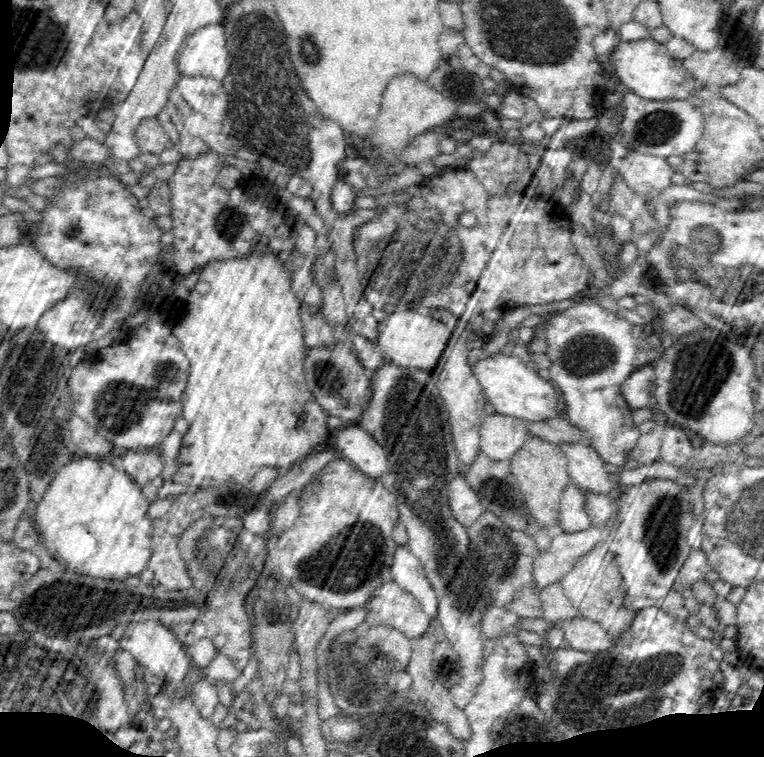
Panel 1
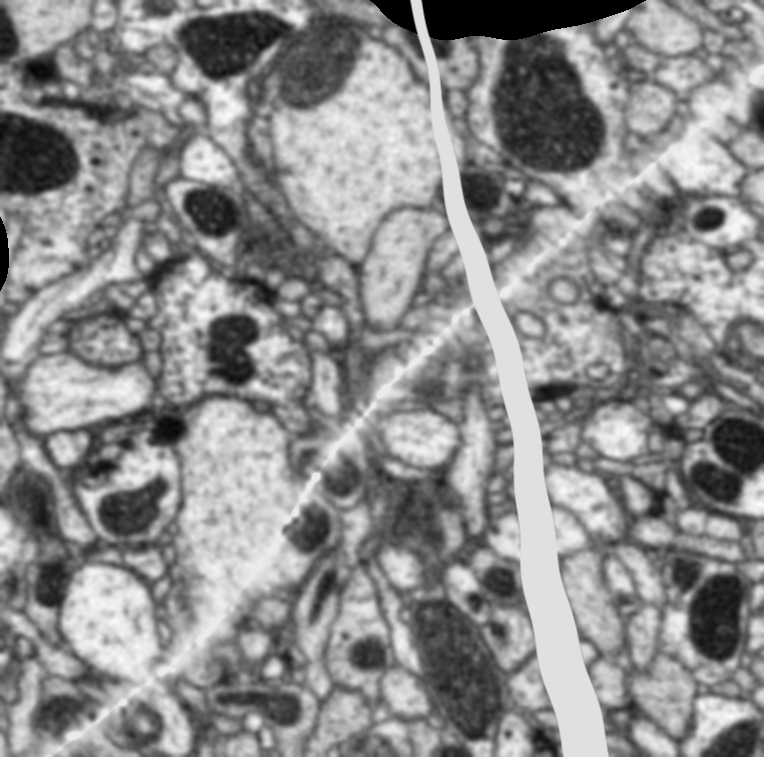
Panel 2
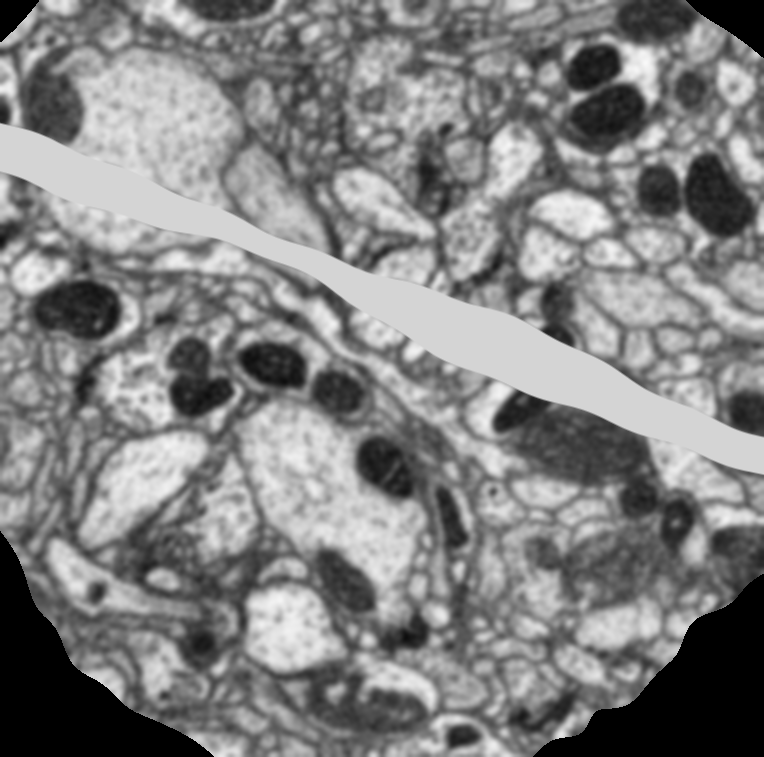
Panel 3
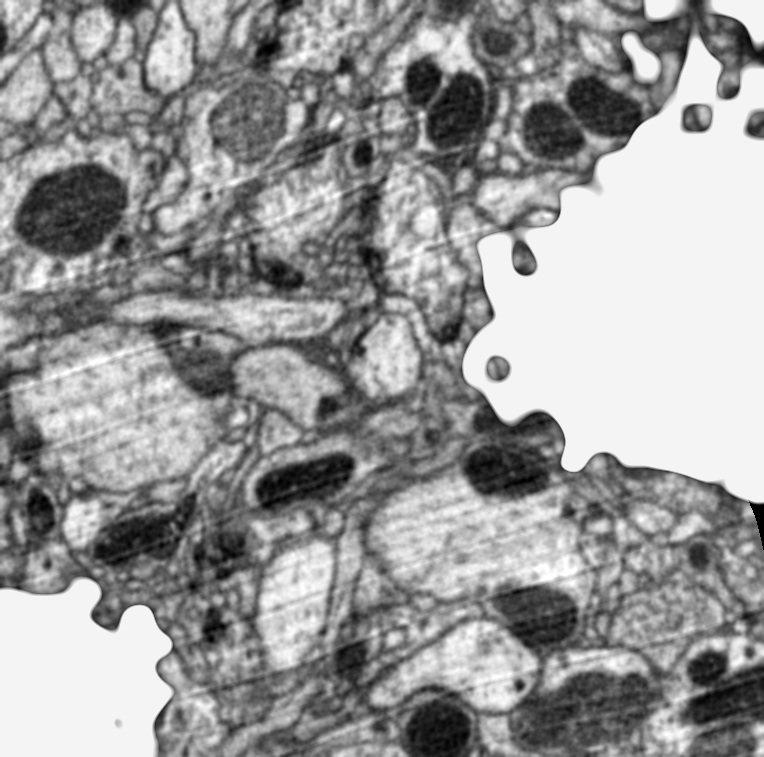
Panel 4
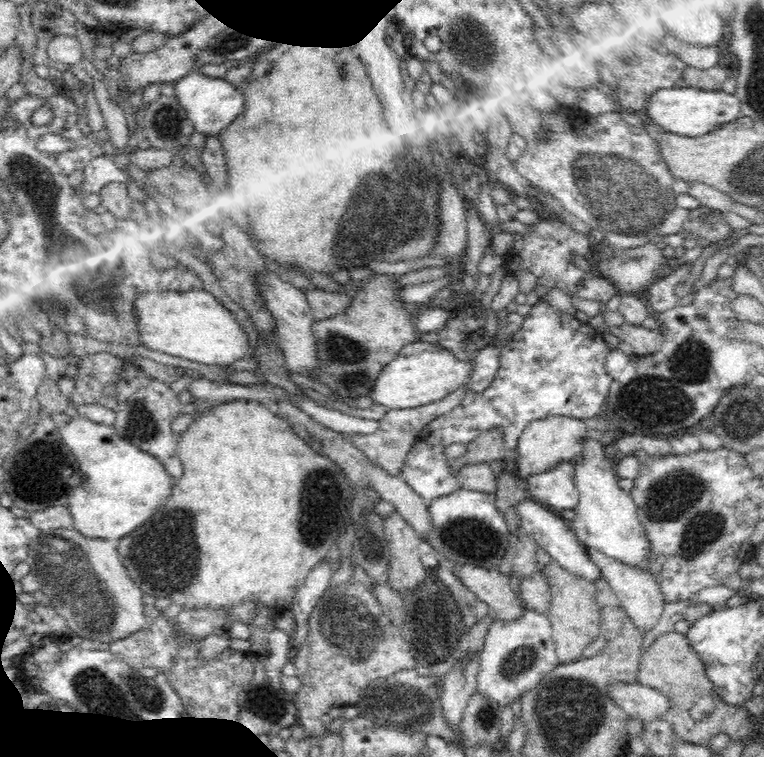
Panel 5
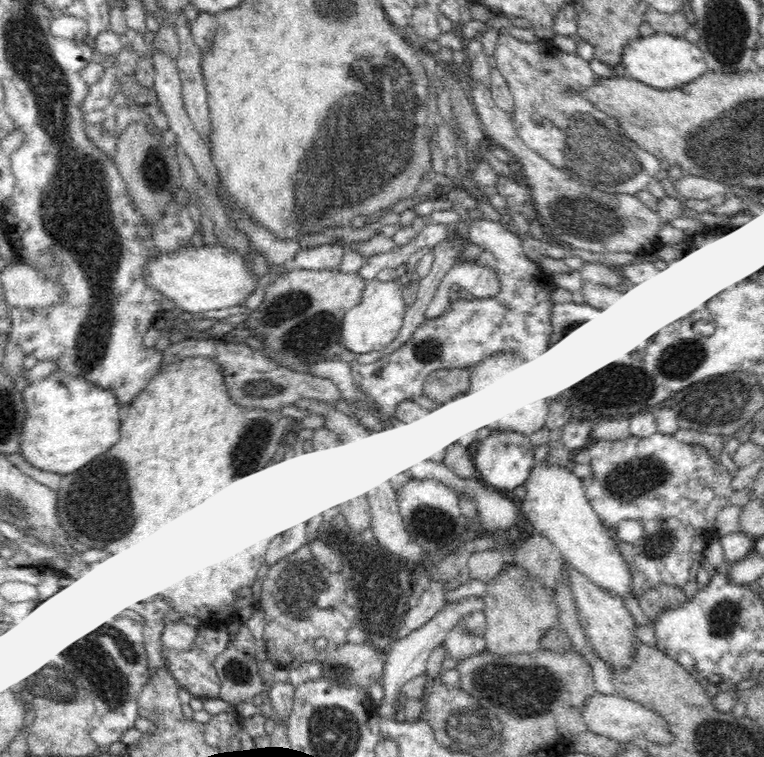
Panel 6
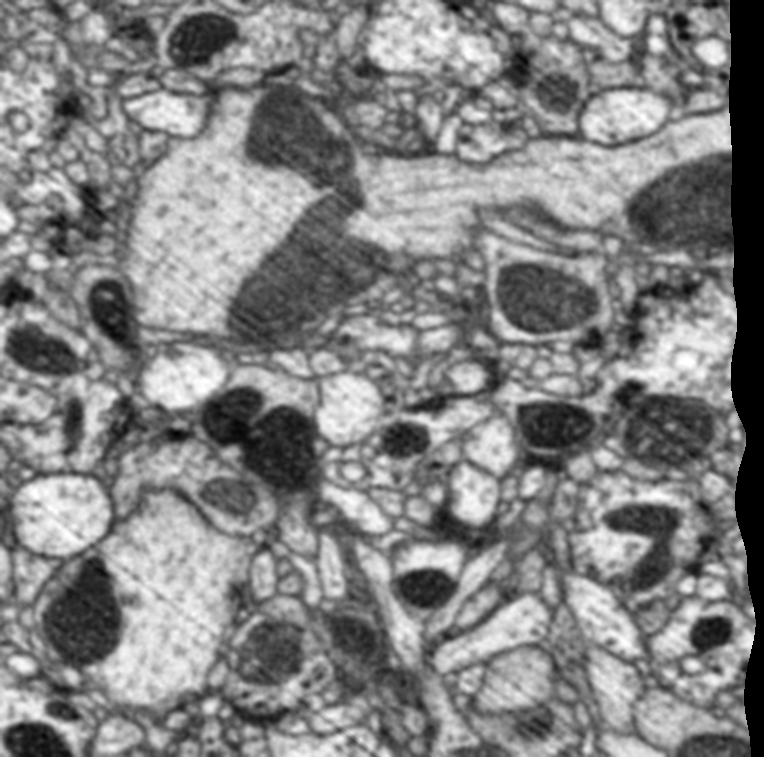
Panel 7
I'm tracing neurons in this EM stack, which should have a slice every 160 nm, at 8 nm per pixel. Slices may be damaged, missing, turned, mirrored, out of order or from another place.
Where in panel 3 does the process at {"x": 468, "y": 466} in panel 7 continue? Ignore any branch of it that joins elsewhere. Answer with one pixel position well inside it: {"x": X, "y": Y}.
{"x": 606, "y": 251}

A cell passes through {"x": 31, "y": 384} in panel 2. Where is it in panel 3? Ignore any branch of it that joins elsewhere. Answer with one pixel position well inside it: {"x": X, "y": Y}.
{"x": 134, "y": 483}

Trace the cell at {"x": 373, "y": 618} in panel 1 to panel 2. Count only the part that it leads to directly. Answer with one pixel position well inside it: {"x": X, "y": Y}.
{"x": 406, "y": 695}

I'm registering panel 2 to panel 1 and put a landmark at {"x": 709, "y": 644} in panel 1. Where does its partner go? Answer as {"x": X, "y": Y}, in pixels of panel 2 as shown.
{"x": 756, "y": 736}

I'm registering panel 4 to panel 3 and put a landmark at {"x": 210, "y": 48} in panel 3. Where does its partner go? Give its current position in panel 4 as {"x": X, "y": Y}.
{"x": 104, "y": 288}

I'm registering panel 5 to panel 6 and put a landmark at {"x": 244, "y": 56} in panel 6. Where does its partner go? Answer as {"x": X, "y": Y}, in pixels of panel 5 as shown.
{"x": 253, "y": 159}

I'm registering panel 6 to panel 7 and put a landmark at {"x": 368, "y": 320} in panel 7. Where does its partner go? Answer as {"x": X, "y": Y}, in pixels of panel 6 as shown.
{"x": 404, "y": 219}

